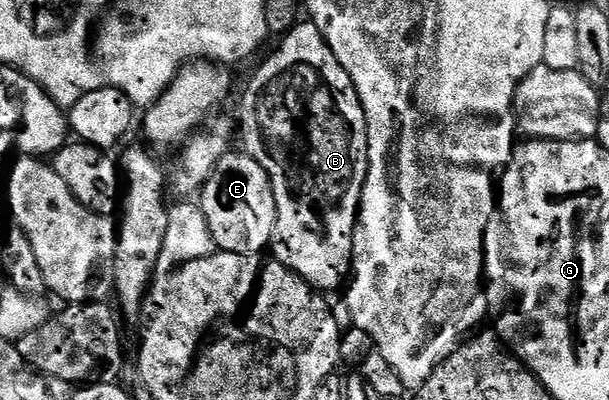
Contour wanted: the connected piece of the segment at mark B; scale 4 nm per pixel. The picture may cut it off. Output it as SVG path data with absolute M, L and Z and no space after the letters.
M312 21L298 22L297 26L285 32L277 51L273 51L265 59L265 64L253 75L253 80L249 83L249 95L253 99L245 99L241 107L249 111L242 117L241 123L247 130L257 131L261 134L261 143L265 146L265 151L256 152L255 158L261 163L269 175L270 183L273 186L275 205L277 206L277 220L272 232L271 255L277 259L284 267L288 267L297 275L301 276L310 287L318 292L333 291L337 286L344 284L350 278L353 266L353 230L357 228L357 212L361 210L361 190L367 177L369 168L369 142L367 141L367 121L363 113L363 105L357 96L355 85L351 77L339 65L335 53L325 44L325 38L319 33L319 29Z

